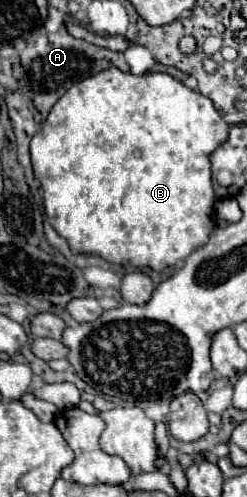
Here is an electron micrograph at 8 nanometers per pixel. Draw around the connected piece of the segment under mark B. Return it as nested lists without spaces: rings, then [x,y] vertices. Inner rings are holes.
[[[111,67],[105,69],[93,77],[87,77],[79,83],[75,83],[51,109],[49,117],[43,121],[41,131],[35,133],[31,139],[31,163],[33,173],[41,183],[43,189],[43,205],[45,215],[51,223],[51,227],[69,243],[73,253],[83,255],[99,255],[101,259],[113,263],[113,265],[131,265],[135,269],[153,269],[161,273],[165,267],[173,267],[175,263],[183,261],[193,253],[195,249],[201,249],[209,233],[215,229],[215,191],[211,183],[211,161],[209,155],[227,141],[229,125],[223,121],[223,117],[217,113],[209,97],[203,97],[199,91],[193,91],[185,87],[181,81],[173,79],[167,73],[145,73],[145,75],[133,75],[133,73],[121,73],[119,69]]]

